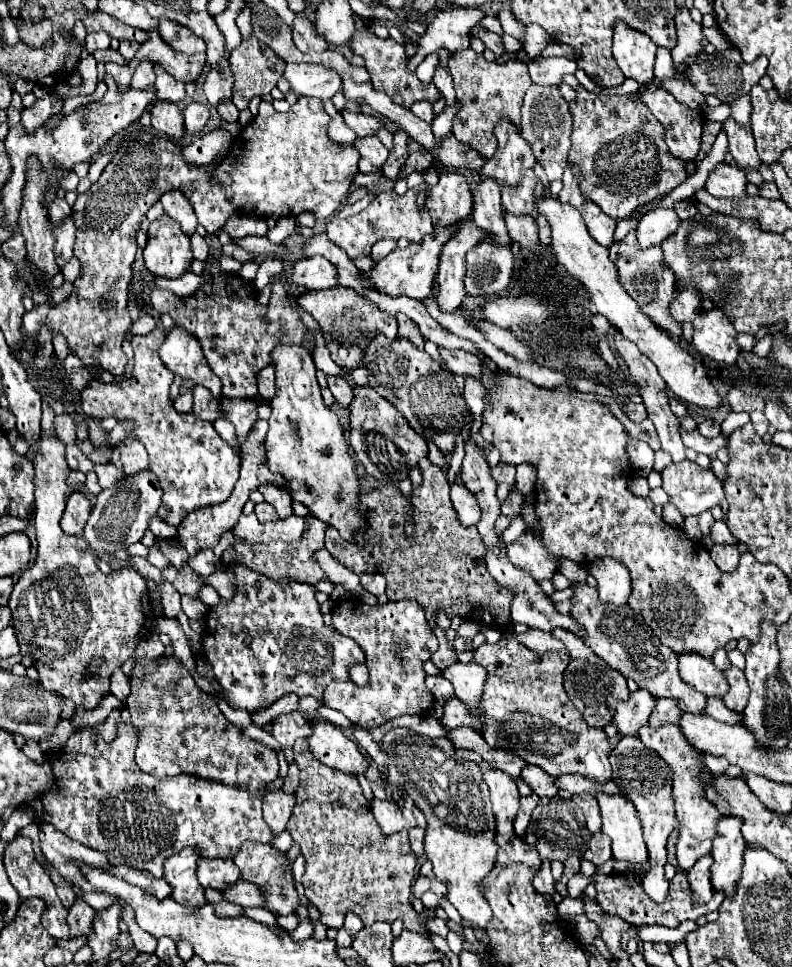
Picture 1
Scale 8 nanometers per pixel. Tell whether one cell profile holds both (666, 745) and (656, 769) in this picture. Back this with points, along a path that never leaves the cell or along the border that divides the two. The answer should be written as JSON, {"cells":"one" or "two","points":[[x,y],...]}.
{"cells":"two","points":[[639,737],[641,742],[649,750],[654,750],[672,770],[672,795],[676,806],[678,829]]}

